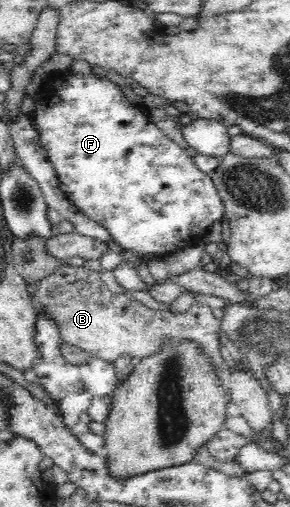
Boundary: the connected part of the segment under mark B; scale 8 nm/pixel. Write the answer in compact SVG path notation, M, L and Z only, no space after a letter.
M60 266L52 274L44 275L36 280L34 284L29 284L30 288L34 288L30 292L30 303L34 310L43 312L51 322L55 322L57 331L61 339L66 344L74 345L85 352L92 361L108 360L114 362L122 356L122 354L130 354L135 361L142 360L144 356L150 356L152 352L156 352L157 346L166 337L190 337L194 341L198 341L202 345L202 351L211 356L219 373L223 370L220 366L224 362L224 358L220 355L219 344L217 341L217 330L220 329L221 319L214 317L210 309L204 307L197 308L196 305L187 312L178 312L174 314L170 310L151 310L130 298L129 295L116 294L112 292L100 278L101 272L96 270L86 270L82 266Z

